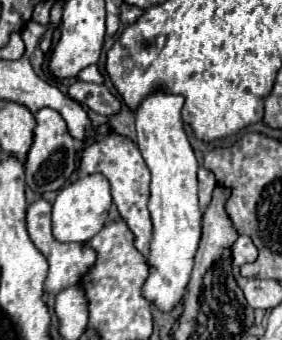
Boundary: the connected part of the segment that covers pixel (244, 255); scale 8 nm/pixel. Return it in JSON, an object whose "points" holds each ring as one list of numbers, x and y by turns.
{"points":[[239,236,233,246,231,246,231,264,233,266,243,266,247,262,257,260,257,248,251,242,249,236]]}

